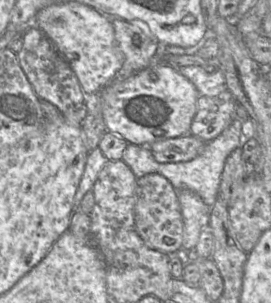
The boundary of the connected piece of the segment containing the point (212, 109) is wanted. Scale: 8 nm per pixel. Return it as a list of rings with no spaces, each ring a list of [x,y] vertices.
[[[229,90],[213,97],[199,95],[189,134],[210,142],[236,119],[237,104]]]

